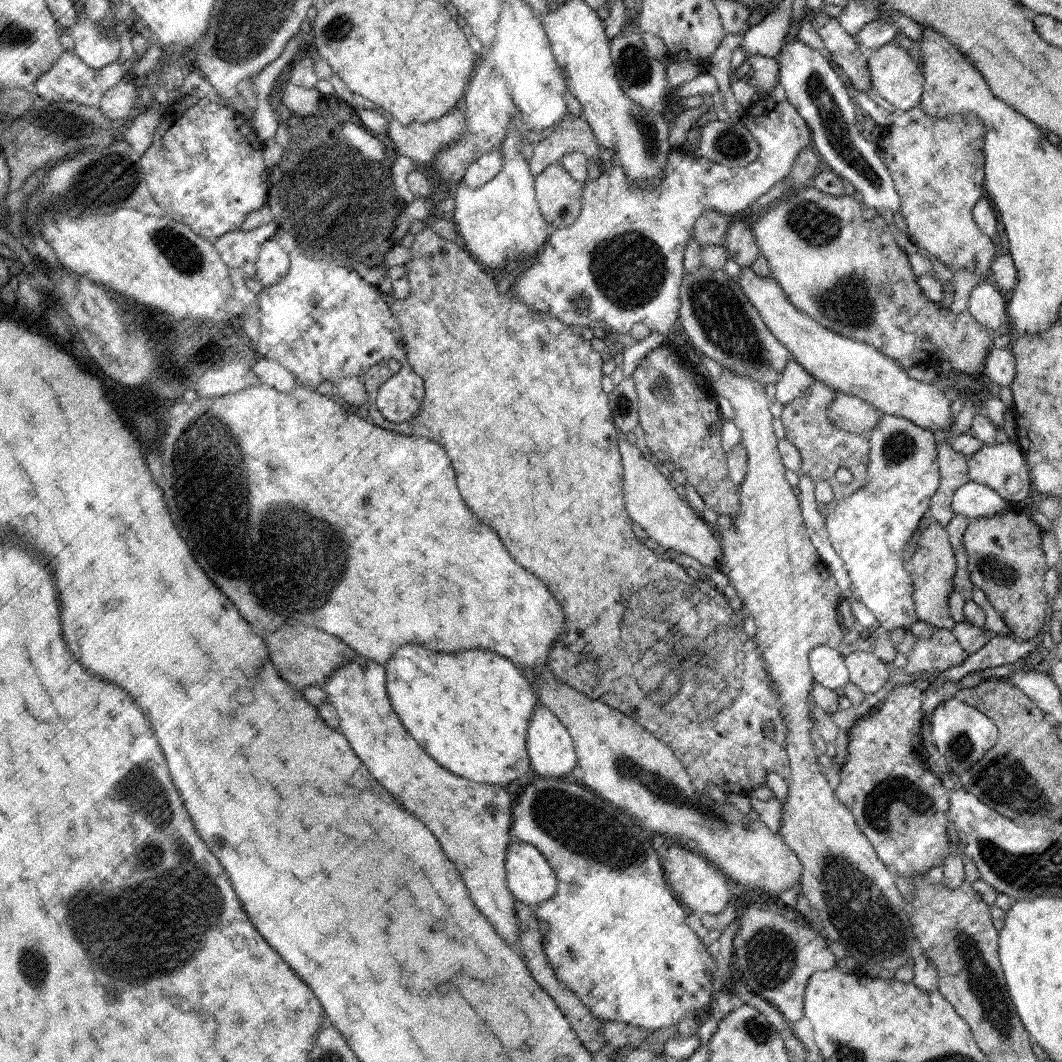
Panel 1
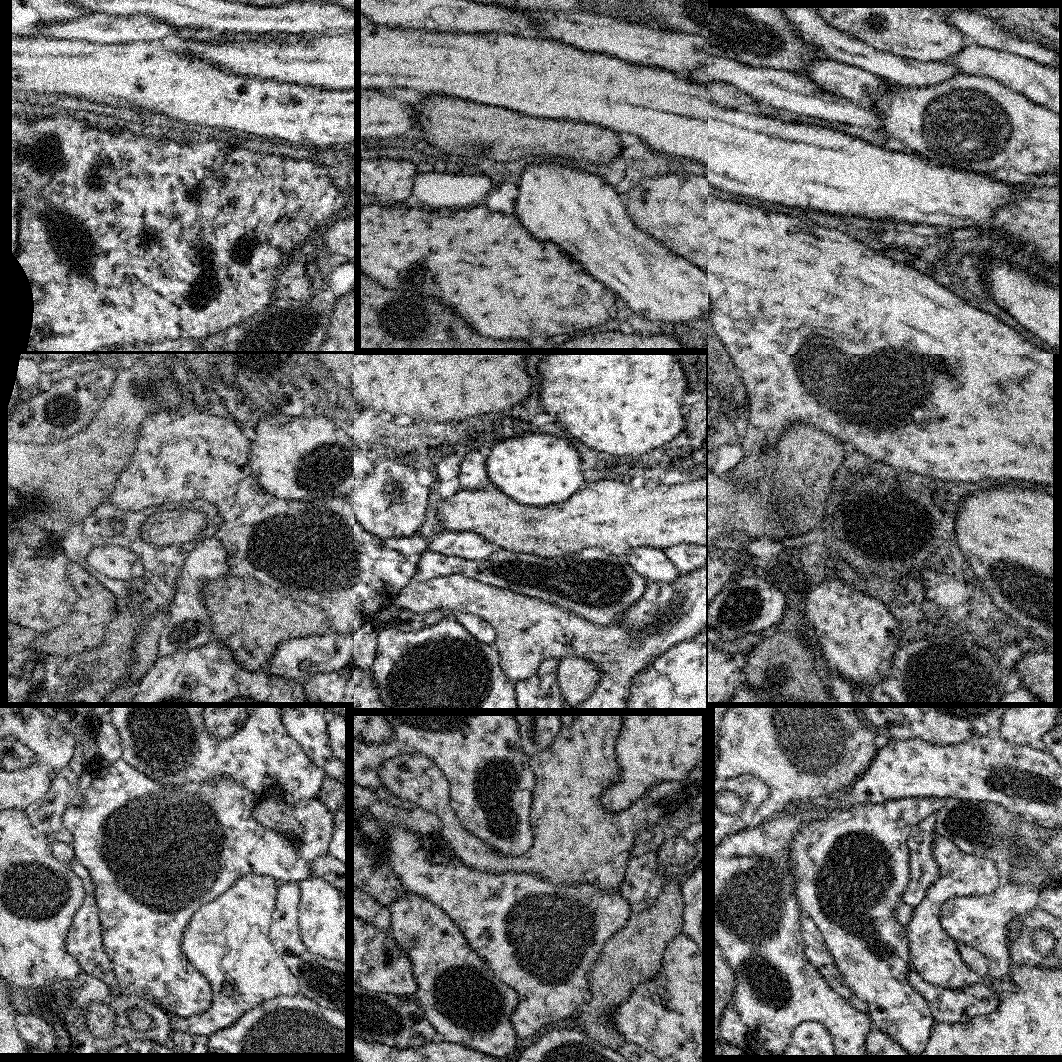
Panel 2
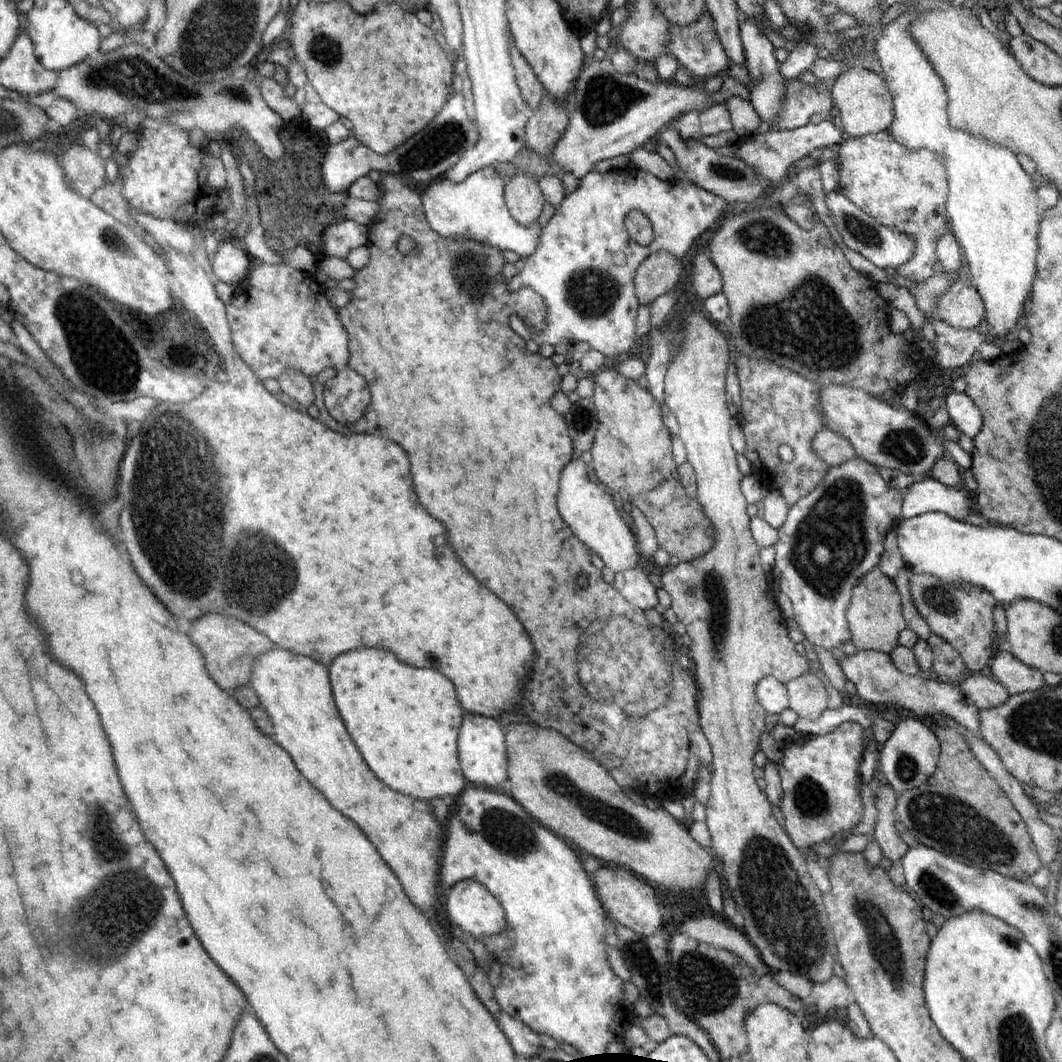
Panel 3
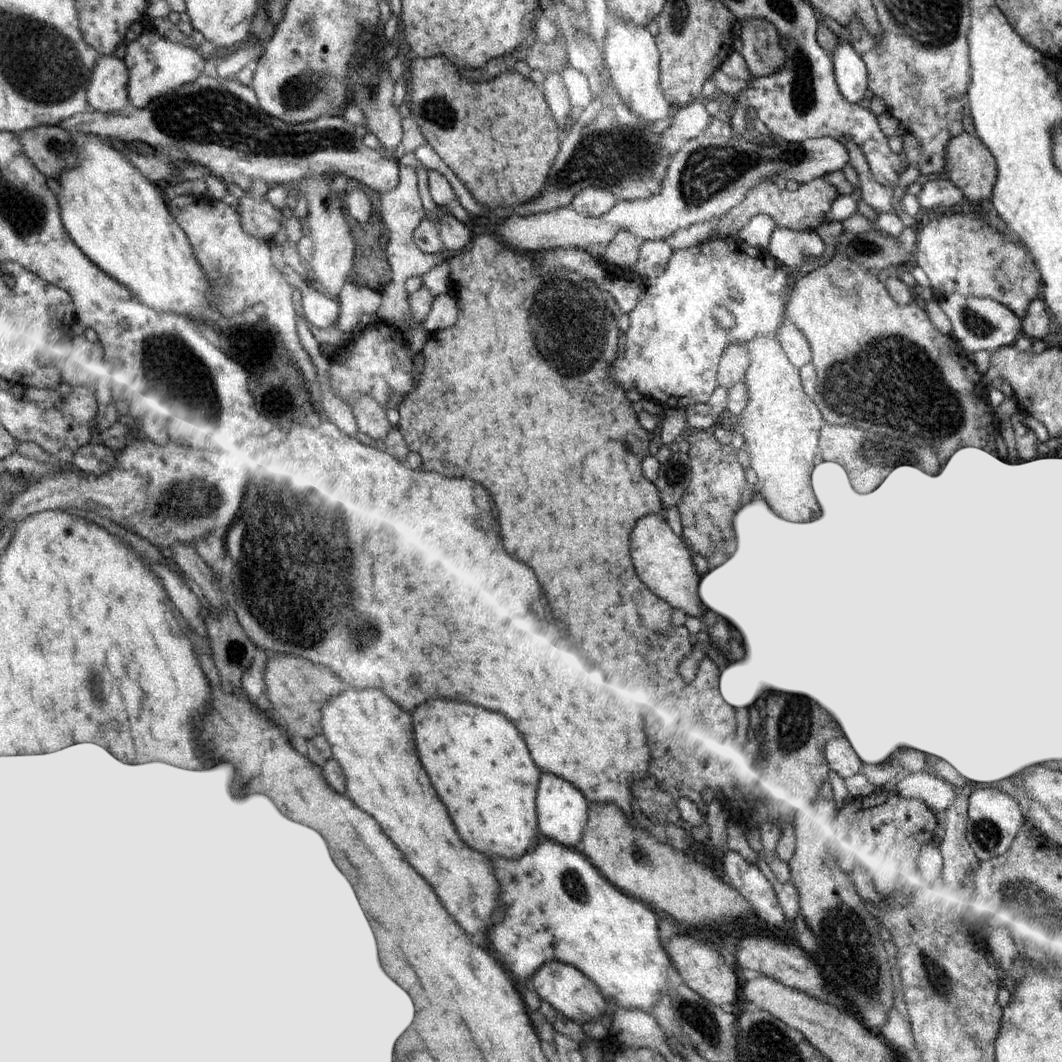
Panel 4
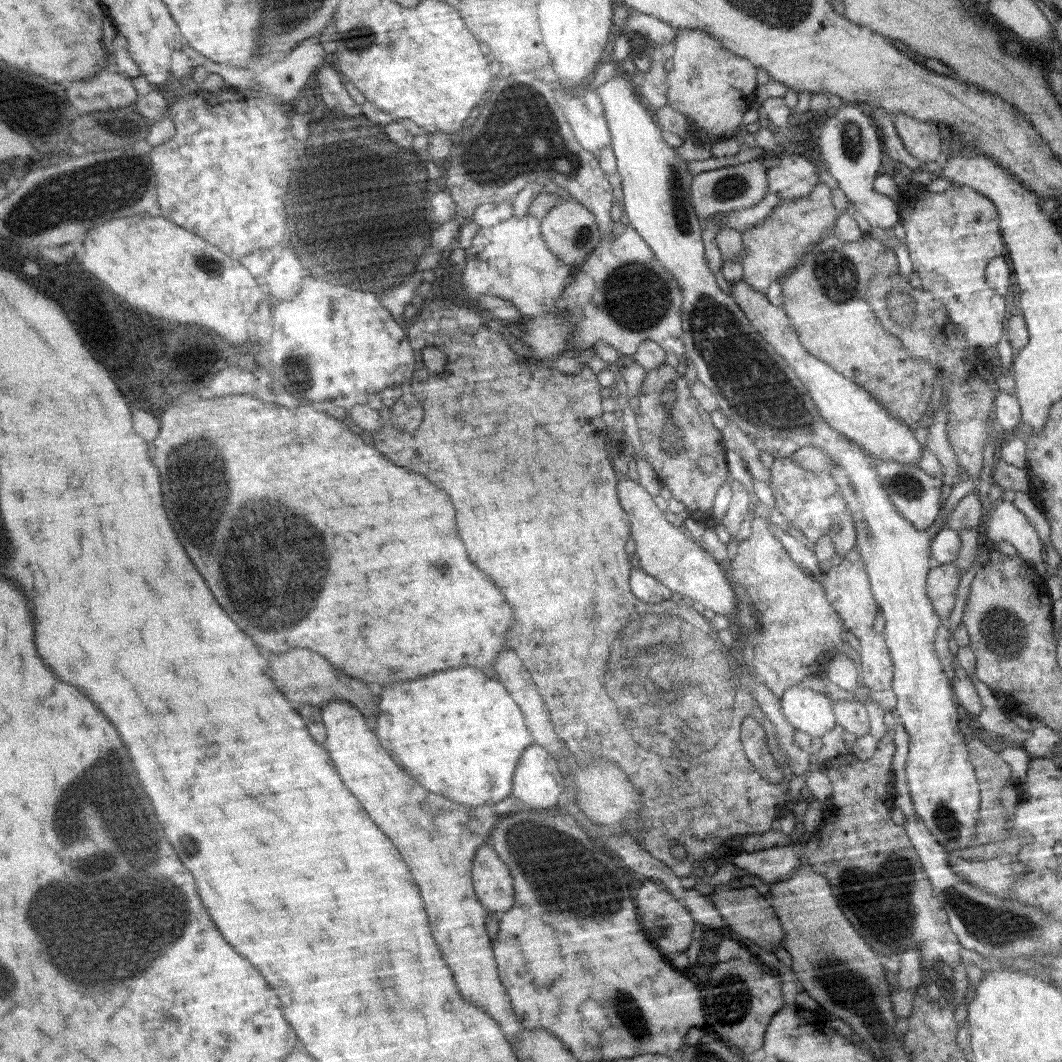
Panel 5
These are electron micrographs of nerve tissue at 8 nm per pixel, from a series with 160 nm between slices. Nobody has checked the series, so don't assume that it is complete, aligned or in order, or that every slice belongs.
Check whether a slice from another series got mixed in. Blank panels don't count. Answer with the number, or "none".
2

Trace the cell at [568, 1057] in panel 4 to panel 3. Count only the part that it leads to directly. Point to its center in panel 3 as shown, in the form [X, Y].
[525, 1042]

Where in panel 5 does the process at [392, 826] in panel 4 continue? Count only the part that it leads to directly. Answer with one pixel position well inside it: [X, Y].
[437, 840]

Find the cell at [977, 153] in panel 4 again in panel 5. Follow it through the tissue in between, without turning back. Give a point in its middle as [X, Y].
[922, 140]

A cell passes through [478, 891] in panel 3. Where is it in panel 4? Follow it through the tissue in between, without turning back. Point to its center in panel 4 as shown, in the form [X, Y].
[575, 995]

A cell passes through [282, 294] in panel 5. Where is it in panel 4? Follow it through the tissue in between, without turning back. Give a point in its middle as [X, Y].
[320, 310]

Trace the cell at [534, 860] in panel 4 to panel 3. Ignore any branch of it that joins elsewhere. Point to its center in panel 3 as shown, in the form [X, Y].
[550, 969]

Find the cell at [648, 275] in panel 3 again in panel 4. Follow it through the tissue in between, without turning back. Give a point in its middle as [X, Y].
[733, 367]

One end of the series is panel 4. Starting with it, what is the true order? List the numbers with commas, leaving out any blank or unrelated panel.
4, 3, 1, 5

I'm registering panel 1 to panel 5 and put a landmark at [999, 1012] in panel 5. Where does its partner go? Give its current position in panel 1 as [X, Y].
[1039, 956]

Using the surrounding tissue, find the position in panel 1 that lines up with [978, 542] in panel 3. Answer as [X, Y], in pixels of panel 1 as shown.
[1022, 504]

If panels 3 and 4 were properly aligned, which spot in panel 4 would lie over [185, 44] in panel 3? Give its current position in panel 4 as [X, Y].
[288, 92]

